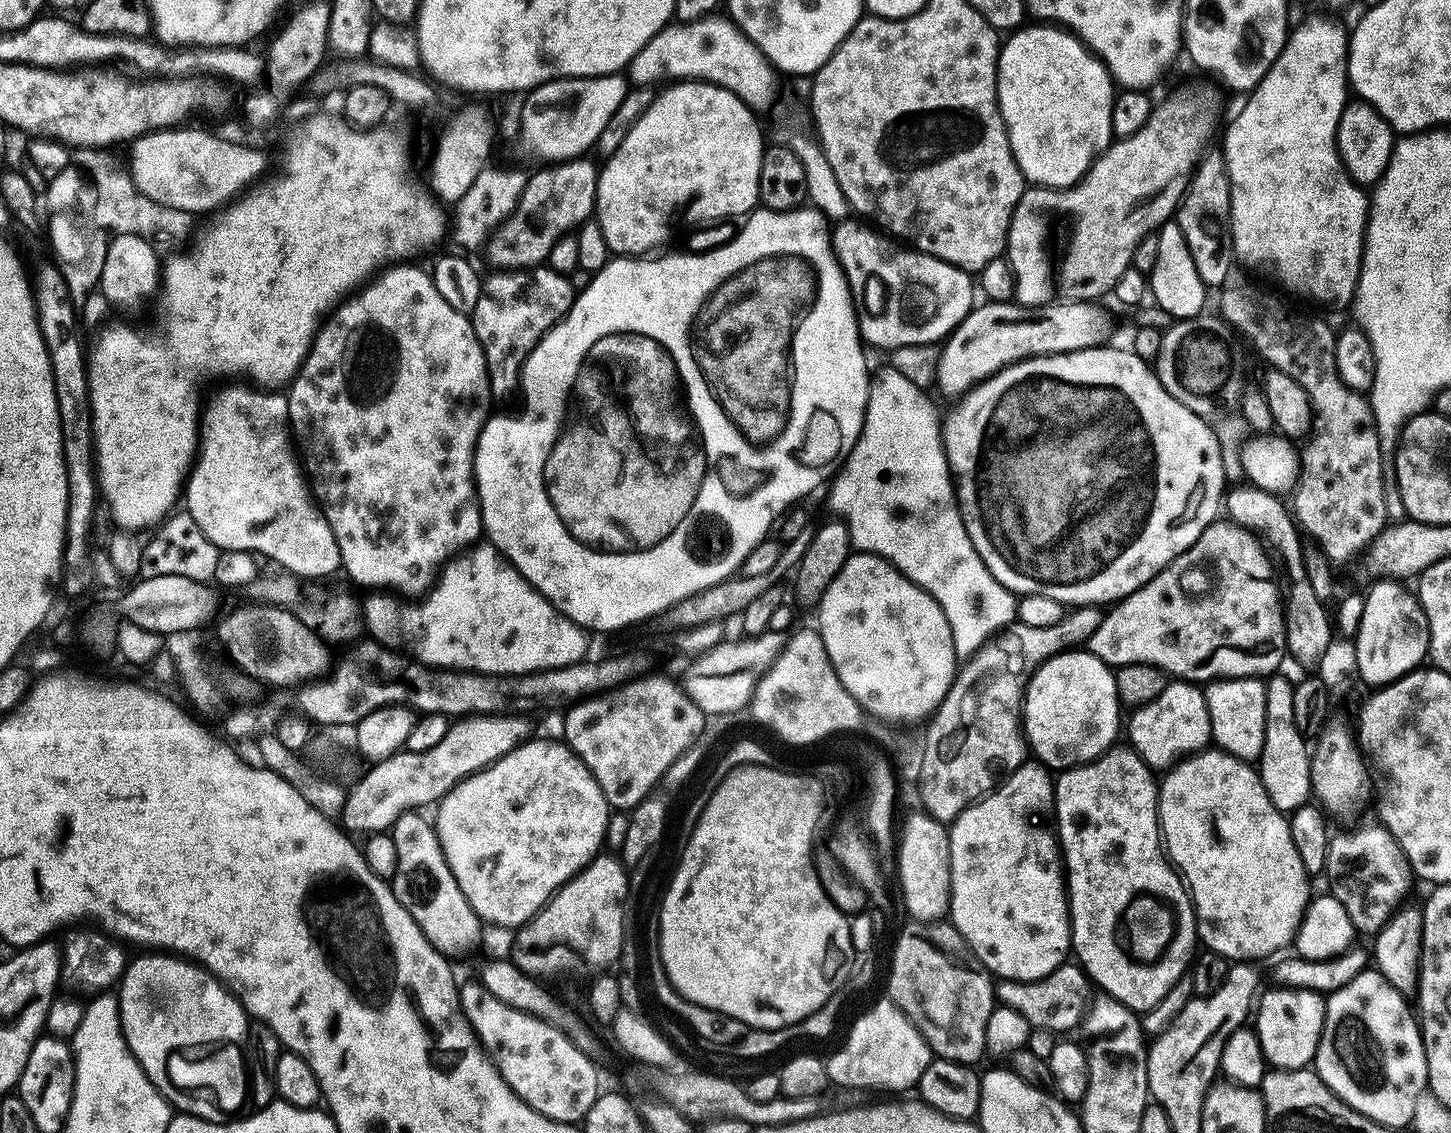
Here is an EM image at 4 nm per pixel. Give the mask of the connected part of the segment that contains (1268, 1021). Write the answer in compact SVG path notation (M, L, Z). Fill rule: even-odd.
M1276 986L1273 989L1273 992L1265 991L1259 997L1254 1012L1256 1041L1260 1043L1264 1059L1273 1069L1285 1072L1309 1067L1316 1059L1318 1042L1324 1029L1325 997L1308 988Z

